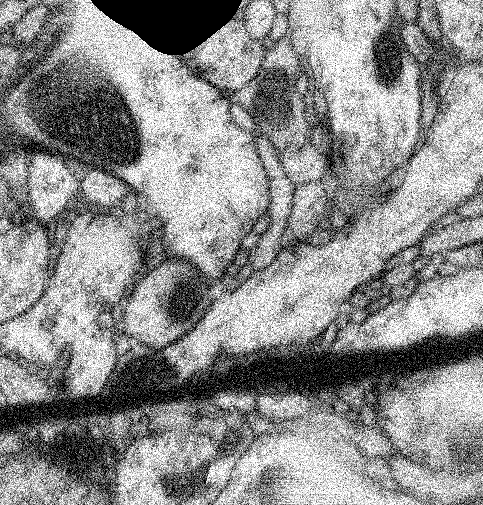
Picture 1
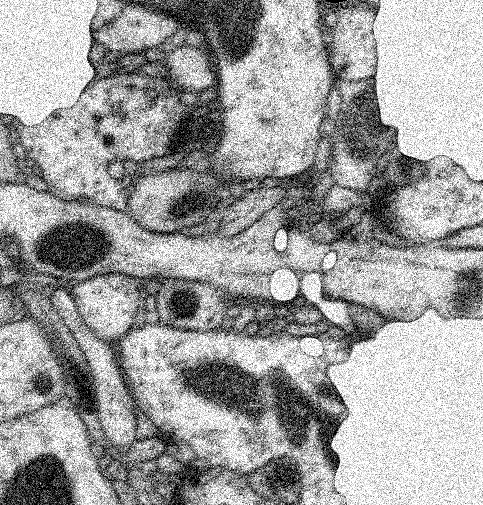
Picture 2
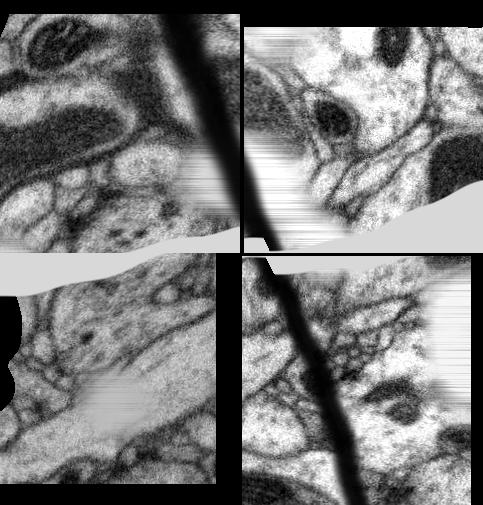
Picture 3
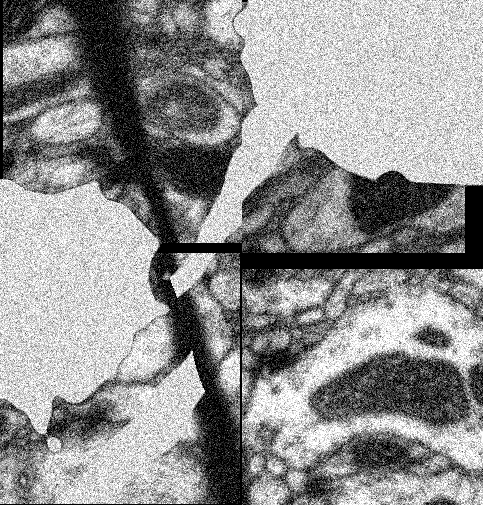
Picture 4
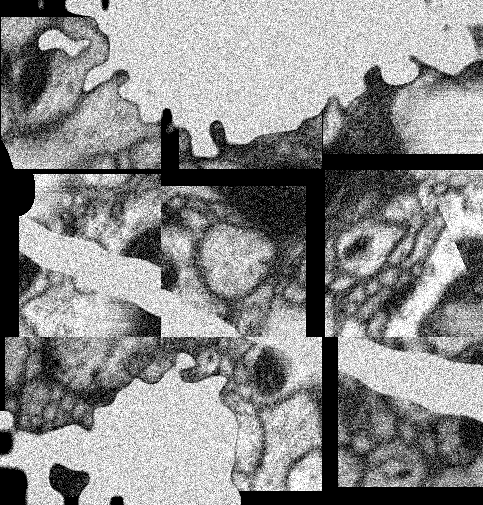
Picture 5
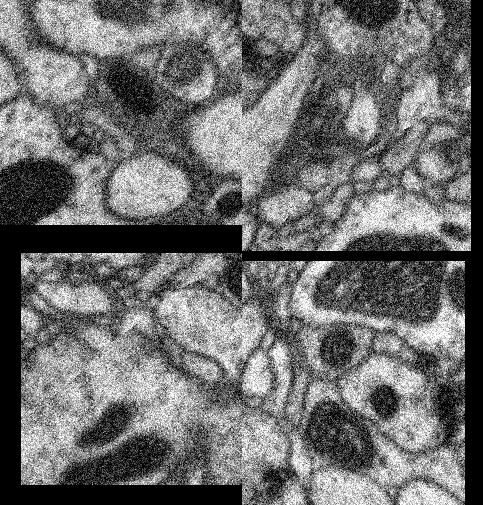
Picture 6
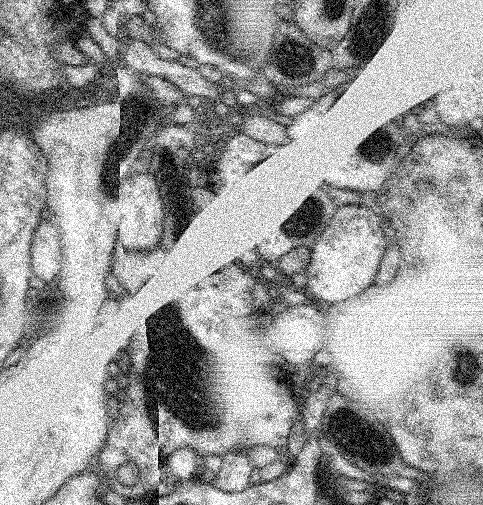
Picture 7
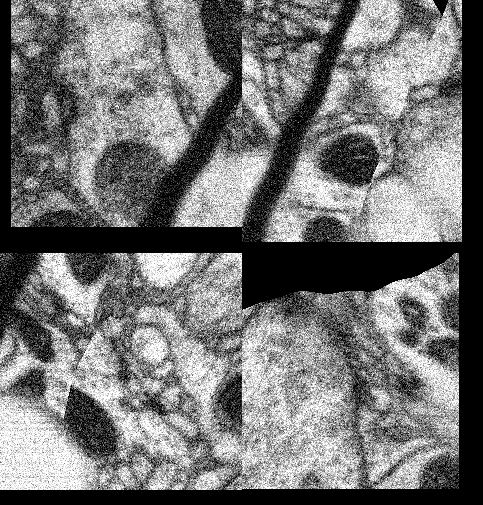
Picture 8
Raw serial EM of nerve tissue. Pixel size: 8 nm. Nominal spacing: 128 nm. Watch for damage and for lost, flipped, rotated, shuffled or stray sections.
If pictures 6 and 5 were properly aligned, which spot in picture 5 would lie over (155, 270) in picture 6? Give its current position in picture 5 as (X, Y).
(232, 346)

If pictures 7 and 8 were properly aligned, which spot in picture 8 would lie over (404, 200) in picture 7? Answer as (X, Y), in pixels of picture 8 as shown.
(422, 161)

